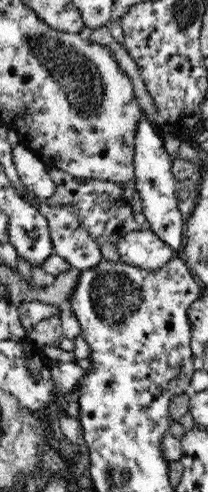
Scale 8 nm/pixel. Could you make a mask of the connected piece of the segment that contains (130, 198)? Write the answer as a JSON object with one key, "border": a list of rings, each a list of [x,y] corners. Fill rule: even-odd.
{"border":[[[48,167],[49,176],[57,182],[57,191],[51,199],[45,199],[51,205],[73,204],[81,212],[81,227],[87,228],[95,242],[116,241],[131,230],[149,230],[149,224],[143,215],[139,194],[133,188],[121,188],[116,182],[99,179],[82,180],[75,178],[56,167]]]}

